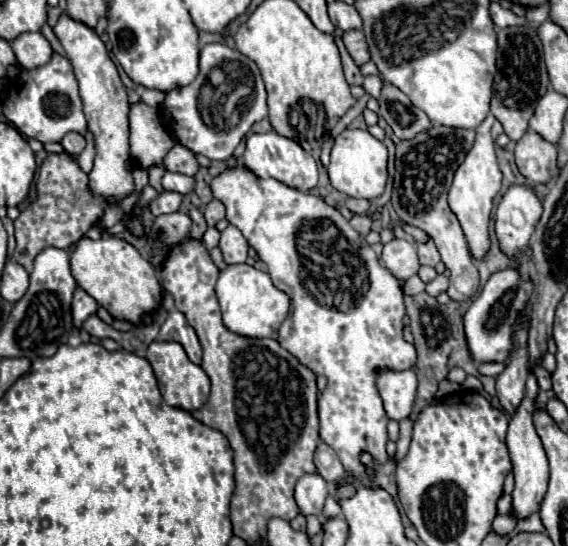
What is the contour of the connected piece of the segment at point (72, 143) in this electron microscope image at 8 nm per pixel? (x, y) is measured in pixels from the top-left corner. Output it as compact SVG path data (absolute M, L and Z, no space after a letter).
M70 132L68 136L64 136L62 146L64 146L66 154L70 154L70 156L78 156L78 154L84 150L86 140L84 140L84 136L80 136L80 134L76 134L76 132Z

